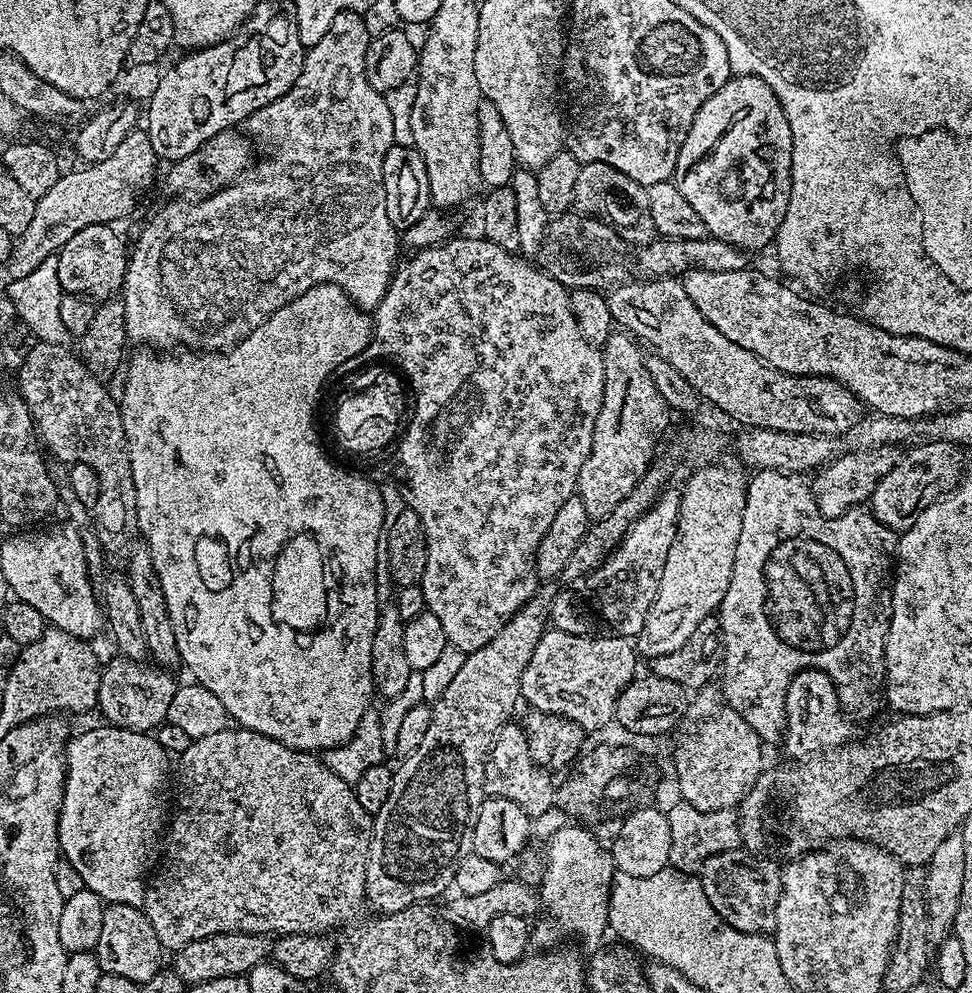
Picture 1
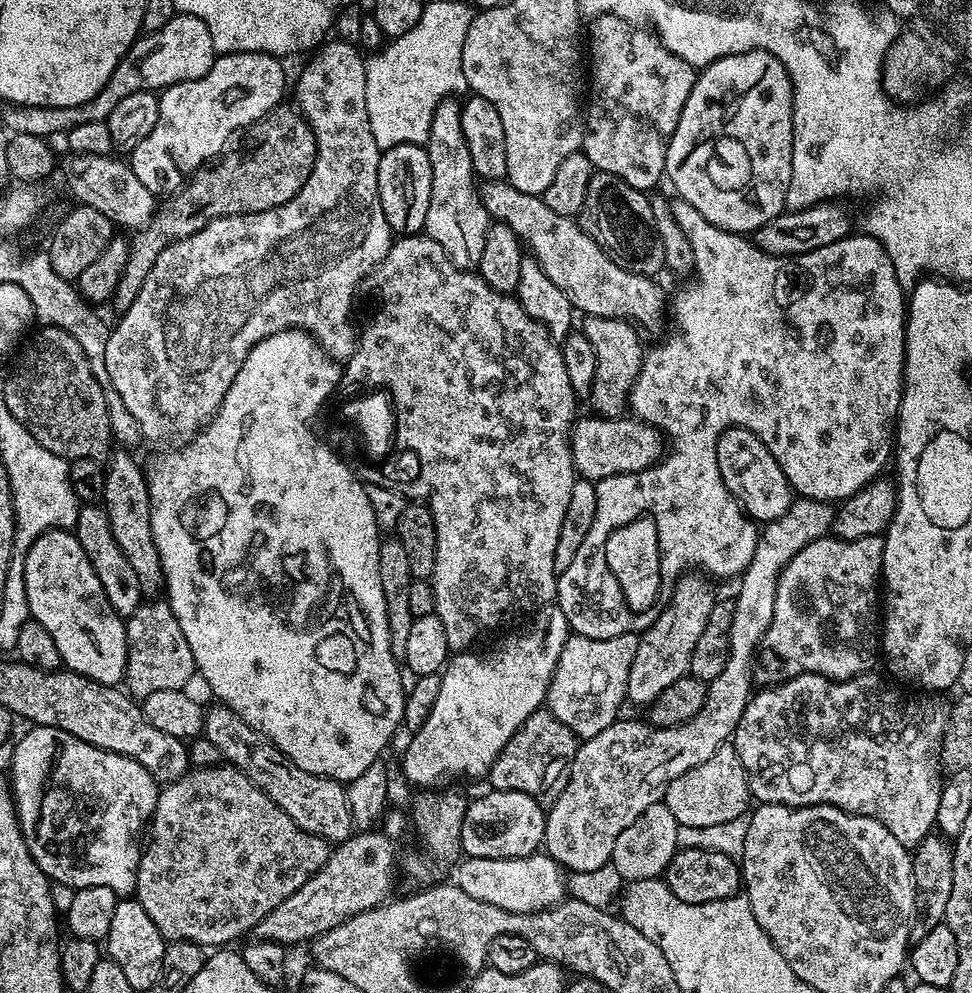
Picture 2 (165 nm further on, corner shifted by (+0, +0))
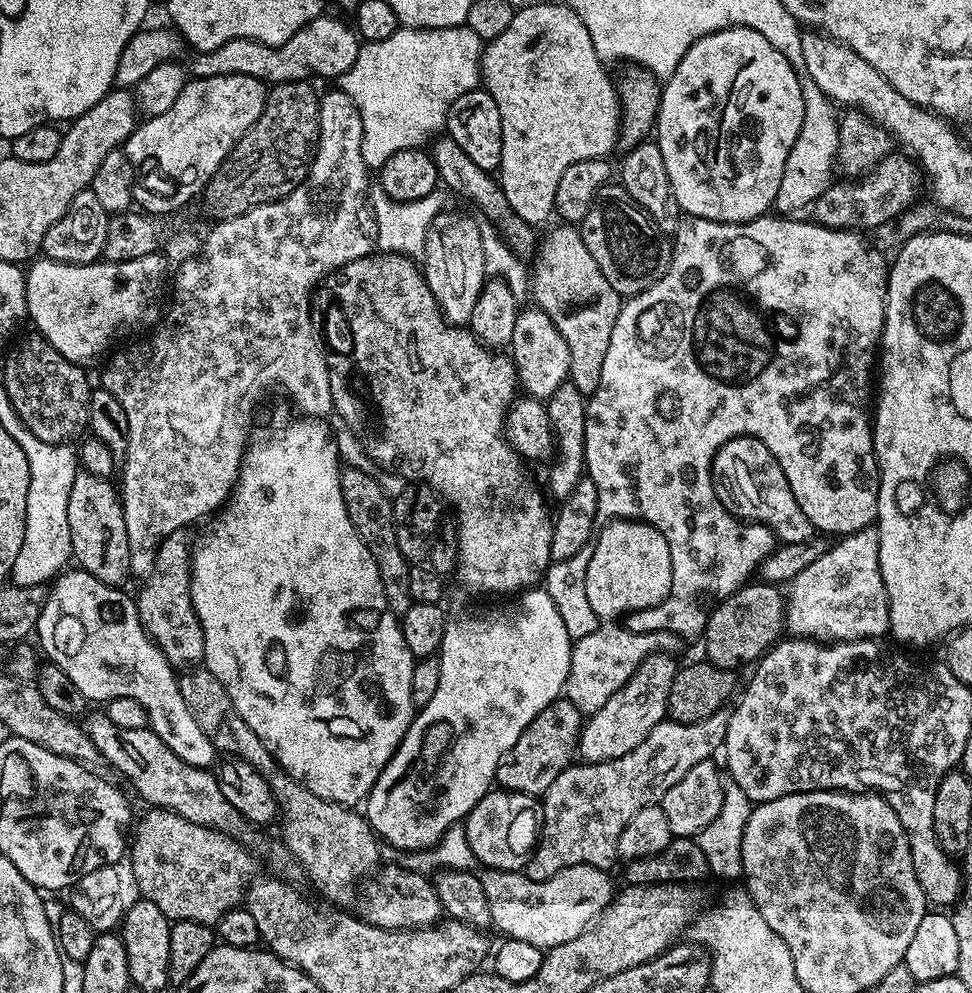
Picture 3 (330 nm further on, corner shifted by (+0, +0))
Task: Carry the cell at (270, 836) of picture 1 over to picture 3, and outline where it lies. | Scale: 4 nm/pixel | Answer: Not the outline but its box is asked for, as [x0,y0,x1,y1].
[130,808,257,926]

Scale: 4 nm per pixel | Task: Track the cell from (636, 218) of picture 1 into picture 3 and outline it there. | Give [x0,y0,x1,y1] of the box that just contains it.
[578,182,672,298]

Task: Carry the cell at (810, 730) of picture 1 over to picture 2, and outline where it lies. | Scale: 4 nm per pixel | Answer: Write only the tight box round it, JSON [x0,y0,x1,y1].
[734,672,950,850]

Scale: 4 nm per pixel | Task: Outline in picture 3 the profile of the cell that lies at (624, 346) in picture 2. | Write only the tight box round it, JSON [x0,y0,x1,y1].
[530,223,622,398]

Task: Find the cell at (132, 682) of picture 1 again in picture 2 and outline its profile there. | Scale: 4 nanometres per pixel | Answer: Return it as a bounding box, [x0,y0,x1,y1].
[122,598,197,698]

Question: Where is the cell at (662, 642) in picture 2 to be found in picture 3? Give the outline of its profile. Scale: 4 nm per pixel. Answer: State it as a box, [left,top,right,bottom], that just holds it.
[578,651,678,764]

